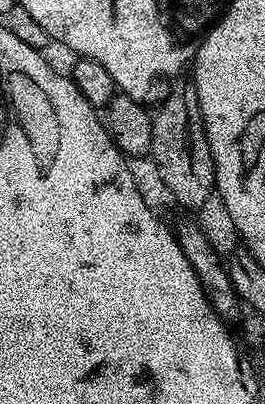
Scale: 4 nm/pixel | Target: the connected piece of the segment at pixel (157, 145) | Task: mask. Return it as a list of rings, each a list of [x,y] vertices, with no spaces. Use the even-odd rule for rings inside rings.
[[[179,87],[172,88],[169,96],[154,110],[149,156],[157,163],[157,171],[161,171],[161,179],[173,201],[187,209],[199,209],[215,193],[215,164],[200,130],[191,126],[191,113],[193,117],[188,94],[186,97]]]

